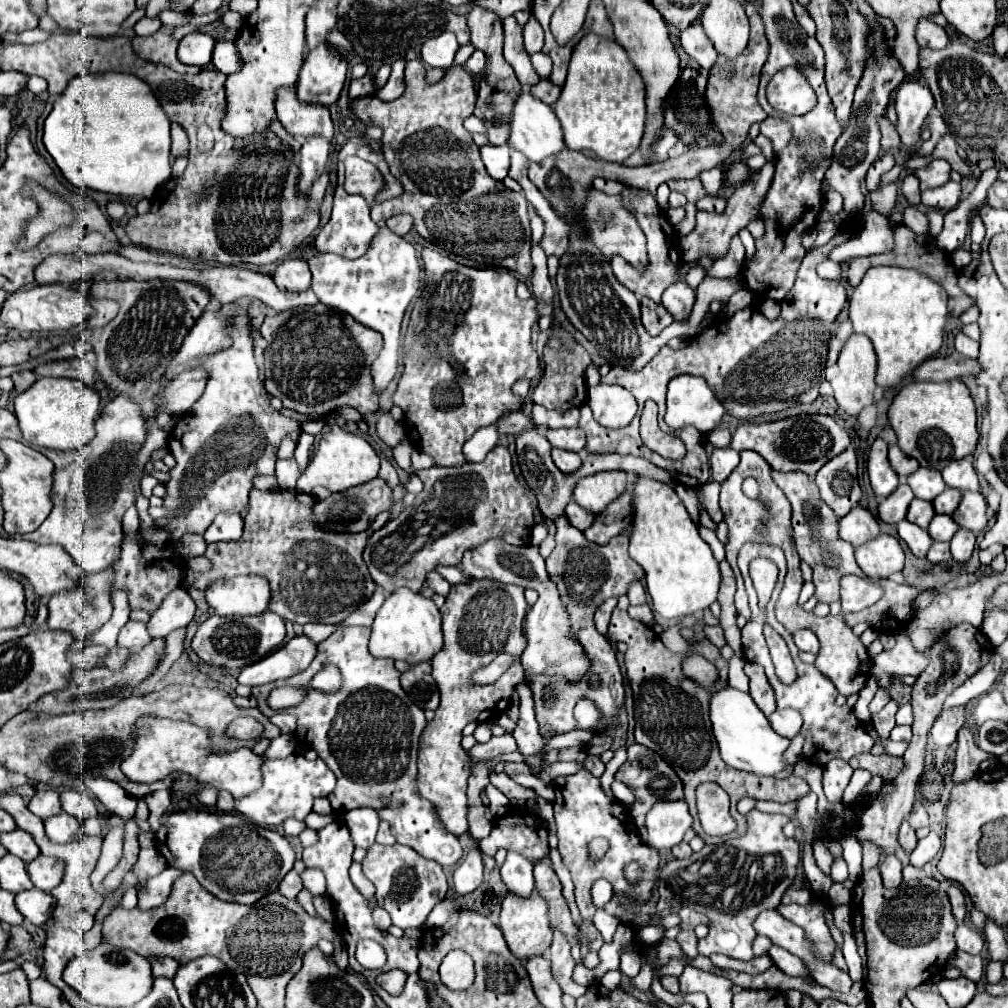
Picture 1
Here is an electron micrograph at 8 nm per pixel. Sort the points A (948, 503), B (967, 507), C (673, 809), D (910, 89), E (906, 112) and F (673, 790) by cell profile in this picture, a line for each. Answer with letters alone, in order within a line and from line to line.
A
B
C
D E
F

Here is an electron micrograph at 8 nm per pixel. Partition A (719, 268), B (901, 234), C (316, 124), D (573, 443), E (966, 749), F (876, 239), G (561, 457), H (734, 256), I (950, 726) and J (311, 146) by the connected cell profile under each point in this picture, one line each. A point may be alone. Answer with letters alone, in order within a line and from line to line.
A H
B
C
D
E
F
G
I
J

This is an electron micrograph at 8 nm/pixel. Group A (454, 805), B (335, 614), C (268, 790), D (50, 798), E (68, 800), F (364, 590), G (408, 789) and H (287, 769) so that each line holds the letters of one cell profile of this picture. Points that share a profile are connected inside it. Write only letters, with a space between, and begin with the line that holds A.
A
B F
C H
D
E
G

